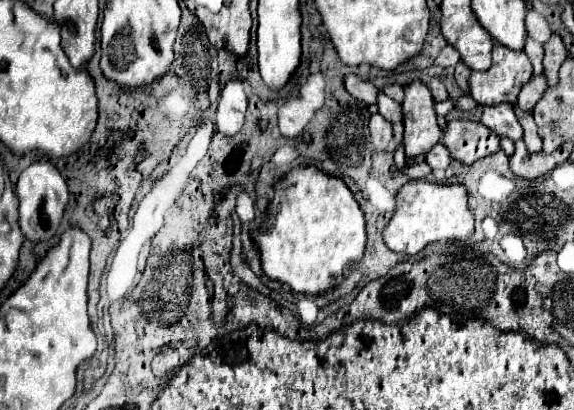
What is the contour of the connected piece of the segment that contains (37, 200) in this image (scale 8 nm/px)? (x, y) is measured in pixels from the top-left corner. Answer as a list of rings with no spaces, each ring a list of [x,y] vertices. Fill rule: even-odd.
[[[37,157],[27,169],[23,169],[17,181],[17,197],[19,197],[19,225],[23,235],[29,237],[31,241],[51,239],[61,225],[61,217],[69,199],[67,183],[57,171],[55,163],[47,157]]]

